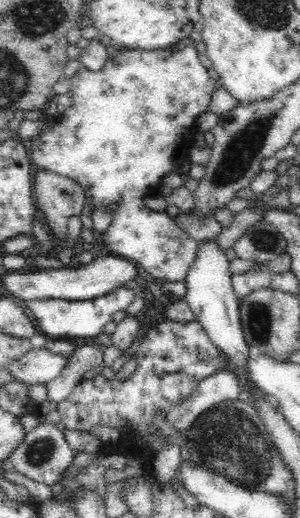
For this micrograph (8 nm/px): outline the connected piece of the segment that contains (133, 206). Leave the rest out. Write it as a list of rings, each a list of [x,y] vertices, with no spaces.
[[[184,38],[168,48],[153,51],[123,46],[117,49],[117,55],[108,58],[100,72],[90,72],[81,65],[81,69],[70,77],[71,87],[67,94],[73,98],[72,106],[57,115],[56,124],[50,131],[29,141],[28,154],[33,168],[76,180],[85,189],[87,198],[93,197],[95,208],[108,204],[117,208],[113,224],[97,236],[103,249],[131,261],[154,279],[182,282],[195,262],[198,242],[176,225],[166,211],[154,212],[145,206],[144,200],[159,187],[163,177],[178,171],[176,150],[186,140],[198,136],[198,115],[207,110],[211,94],[218,86],[206,73],[207,68],[200,62],[191,39]]]

